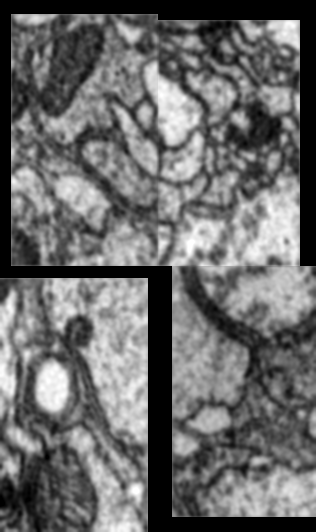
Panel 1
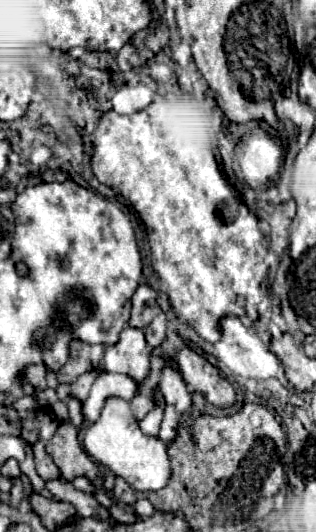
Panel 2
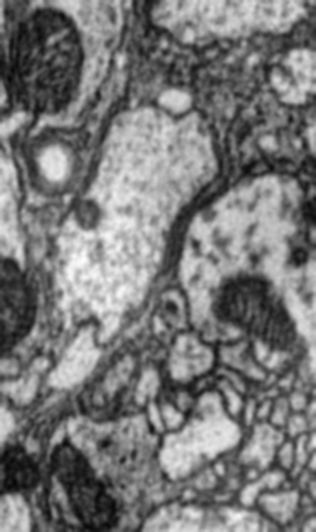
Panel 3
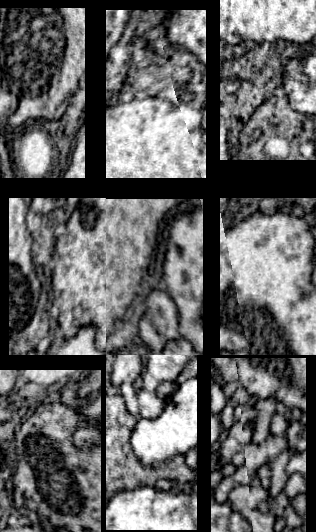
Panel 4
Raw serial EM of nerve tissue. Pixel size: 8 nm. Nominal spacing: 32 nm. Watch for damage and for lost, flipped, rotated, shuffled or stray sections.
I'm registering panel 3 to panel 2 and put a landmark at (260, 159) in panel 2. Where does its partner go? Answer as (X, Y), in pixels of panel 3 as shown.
(52, 164)

